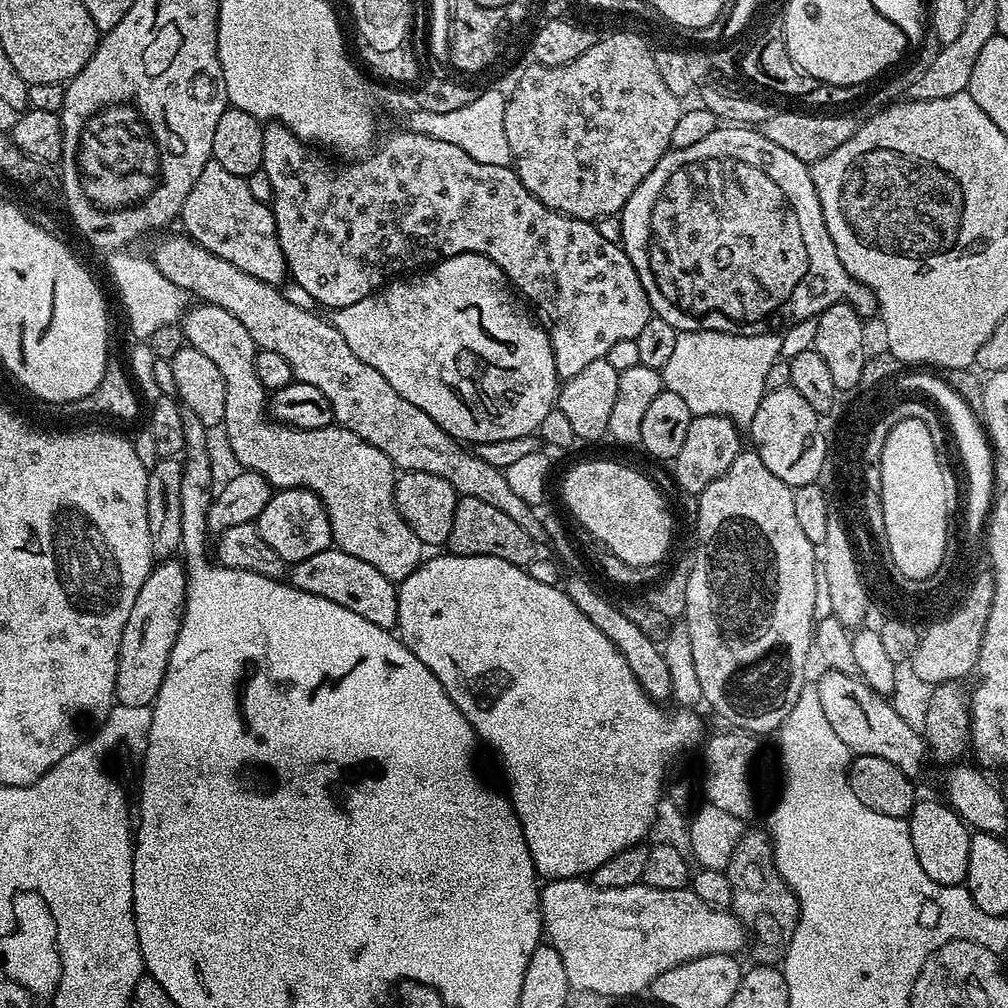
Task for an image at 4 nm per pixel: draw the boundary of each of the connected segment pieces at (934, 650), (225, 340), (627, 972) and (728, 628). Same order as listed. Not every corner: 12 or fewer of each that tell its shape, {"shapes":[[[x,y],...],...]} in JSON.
{"shapes":[[[980,583],[951,620],[926,627],[911,659],[933,686],[976,670]],[[196,302],[184,339],[226,382],[241,469],[310,490],[332,542],[399,582],[426,546],[395,464],[358,434],[272,419],[254,338]],[[549,880],[540,919],[569,989],[630,992],[739,953],[691,887]],[[744,450],[696,504],[704,700],[775,733],[806,687],[818,548]]]}

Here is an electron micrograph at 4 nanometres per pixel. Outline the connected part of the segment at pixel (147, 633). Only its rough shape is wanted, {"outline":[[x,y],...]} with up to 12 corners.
{"outline":[[157,563],[118,646],[117,704],[150,706],[182,626],[187,571]]}

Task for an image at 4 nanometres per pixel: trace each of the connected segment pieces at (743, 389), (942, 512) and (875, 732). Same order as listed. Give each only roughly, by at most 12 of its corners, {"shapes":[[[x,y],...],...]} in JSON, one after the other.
{"shapes":[[[775,331],[682,332],[664,388],[693,416],[751,426]],[[919,415],[878,461],[891,557],[932,572],[952,484]],[[859,675],[814,684],[834,734],[856,756],[919,777],[923,735]]]}

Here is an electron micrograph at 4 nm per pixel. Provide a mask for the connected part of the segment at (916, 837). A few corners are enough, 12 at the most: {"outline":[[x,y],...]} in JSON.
{"outline":[[943,799],[906,817],[926,878],[968,878],[972,832]]}

